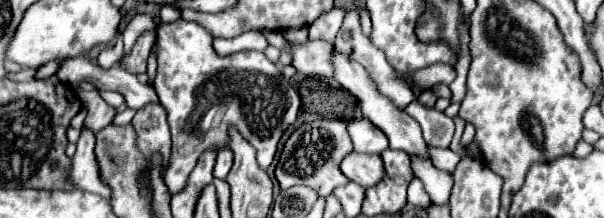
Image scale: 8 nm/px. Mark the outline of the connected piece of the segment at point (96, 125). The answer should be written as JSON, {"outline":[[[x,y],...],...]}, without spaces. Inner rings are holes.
{"outline":[[[93,90],[93,92],[83,92],[83,94],[89,94],[87,98],[87,118],[83,122],[83,128],[91,130],[91,132],[99,132],[103,130],[105,126],[111,124],[113,116],[115,116],[115,108],[111,108],[109,104],[105,104],[101,98],[99,98],[99,92]]]}

